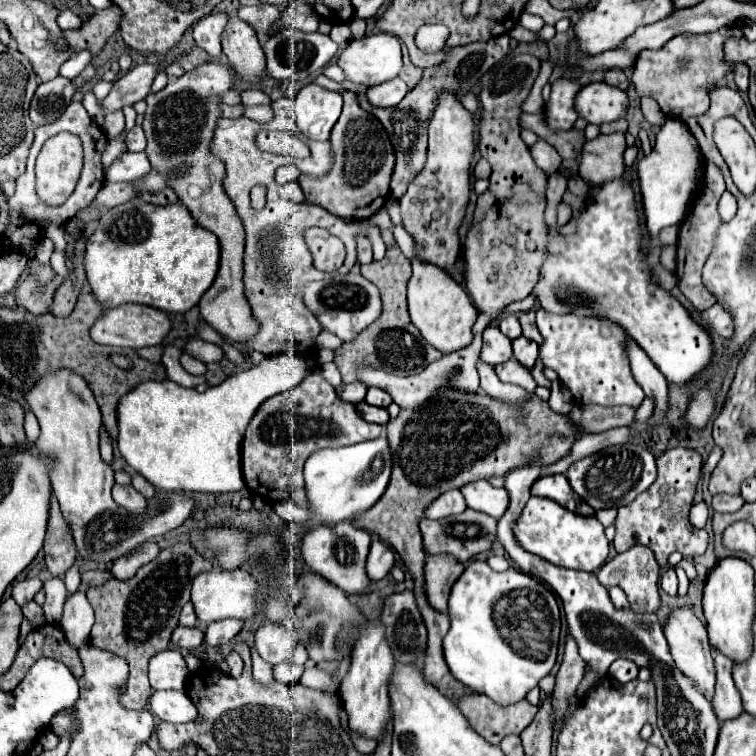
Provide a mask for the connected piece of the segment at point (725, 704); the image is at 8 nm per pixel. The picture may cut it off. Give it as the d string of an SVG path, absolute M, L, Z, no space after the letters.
M712 650L712 656L716 664L716 694L714 694L712 706L718 720L724 722L740 716L742 704L740 704L740 694L732 680L732 660L718 650Z

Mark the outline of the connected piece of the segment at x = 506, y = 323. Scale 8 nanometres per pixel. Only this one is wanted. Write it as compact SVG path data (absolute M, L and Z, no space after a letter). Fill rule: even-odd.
M506 314L506 316L502 316L498 328L500 328L502 334L506 334L510 340L514 340L514 338L518 338L518 336L522 334L522 330L520 330L520 322L518 322L518 316L514 316L514 314Z

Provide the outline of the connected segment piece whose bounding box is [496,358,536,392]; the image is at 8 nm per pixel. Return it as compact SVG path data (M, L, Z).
M510 358L508 362L498 364L496 374L500 376L500 380L510 382L510 384L518 384L518 386L526 388L528 392L534 392L534 388L536 388L536 382L534 382L530 370L526 370L516 358Z

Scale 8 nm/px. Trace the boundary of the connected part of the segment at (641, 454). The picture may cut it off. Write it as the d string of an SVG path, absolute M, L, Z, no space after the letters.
M620 444L578 460L570 466L566 478L572 490L594 510L618 508L630 504L656 480L656 458L644 446Z

